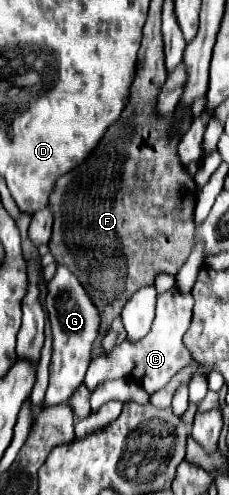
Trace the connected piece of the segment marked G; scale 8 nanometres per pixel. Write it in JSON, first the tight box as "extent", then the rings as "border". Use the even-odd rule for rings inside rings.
{"extent":[44,266,100,406],"border":[[[58,266],[54,278],[48,282],[48,294],[46,294],[44,304],[48,308],[52,334],[54,334],[50,384],[48,384],[46,396],[44,396],[44,406],[54,406],[54,404],[68,400],[74,394],[74,390],[82,384],[86,368],[90,364],[92,342],[96,340],[96,334],[98,334],[100,316],[98,316],[98,310],[94,308],[92,300],[88,298],[86,290],[78,282],[78,278],[64,266]]]}

